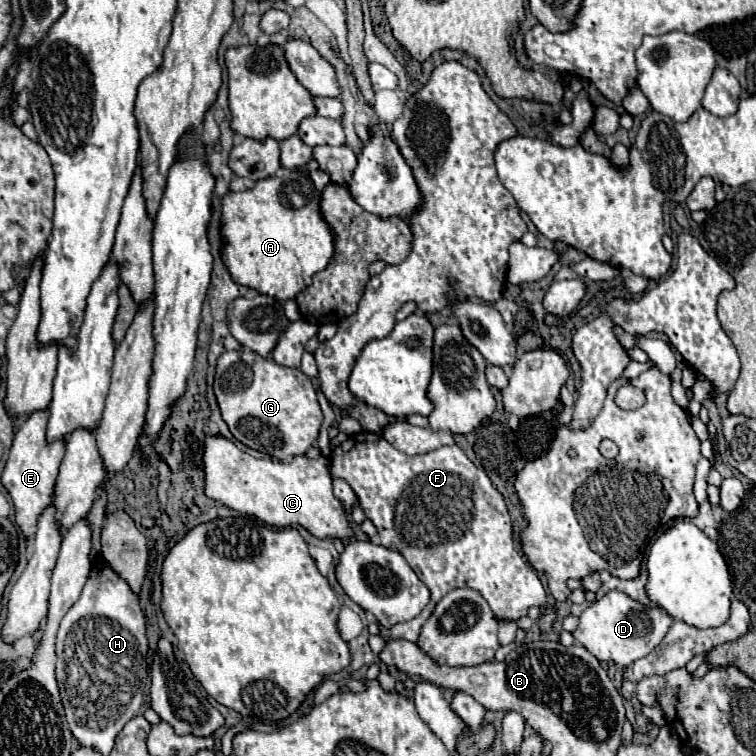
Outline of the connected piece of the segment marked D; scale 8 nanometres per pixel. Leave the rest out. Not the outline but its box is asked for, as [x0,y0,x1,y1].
[573,590,673,666]

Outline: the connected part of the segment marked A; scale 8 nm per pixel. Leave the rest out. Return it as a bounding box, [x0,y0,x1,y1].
[221,168,335,300]

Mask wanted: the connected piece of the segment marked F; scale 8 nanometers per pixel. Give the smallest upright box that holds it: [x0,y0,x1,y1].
[329,432,547,642]

